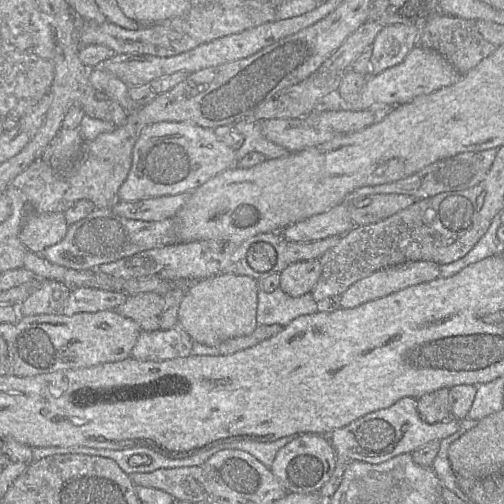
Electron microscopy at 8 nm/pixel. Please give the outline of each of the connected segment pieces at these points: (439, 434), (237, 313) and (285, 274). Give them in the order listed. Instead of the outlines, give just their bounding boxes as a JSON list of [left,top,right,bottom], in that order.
[[320,397,460,500],[178,274,258,347],[279,259,321,298]]

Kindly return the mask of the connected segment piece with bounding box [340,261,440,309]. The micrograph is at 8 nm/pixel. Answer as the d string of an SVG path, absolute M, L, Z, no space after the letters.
M408 261L378 270L353 283L340 295L344 309L355 308L407 287L439 278L439 266L432 261Z

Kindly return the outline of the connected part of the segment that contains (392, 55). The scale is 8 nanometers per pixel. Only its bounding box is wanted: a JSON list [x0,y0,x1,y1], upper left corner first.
[368,24,419,76]

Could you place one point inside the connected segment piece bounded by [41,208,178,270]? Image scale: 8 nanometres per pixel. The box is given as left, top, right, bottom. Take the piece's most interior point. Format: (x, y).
(102, 237)

